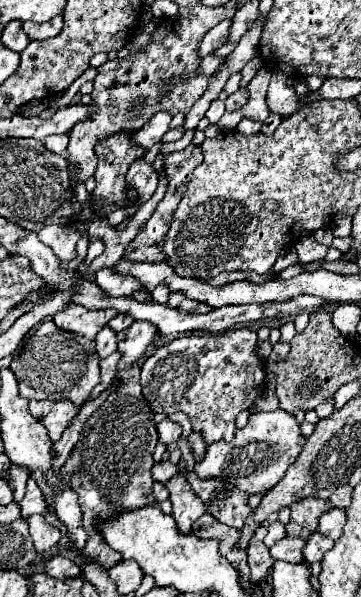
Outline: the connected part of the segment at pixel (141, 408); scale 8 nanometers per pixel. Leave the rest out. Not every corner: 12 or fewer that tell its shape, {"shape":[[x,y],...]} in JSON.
{"shape":[[156,327],[118,333],[116,389],[62,473],[78,493],[80,555],[122,561],[106,519],[154,505],[154,413],[140,363]]}

